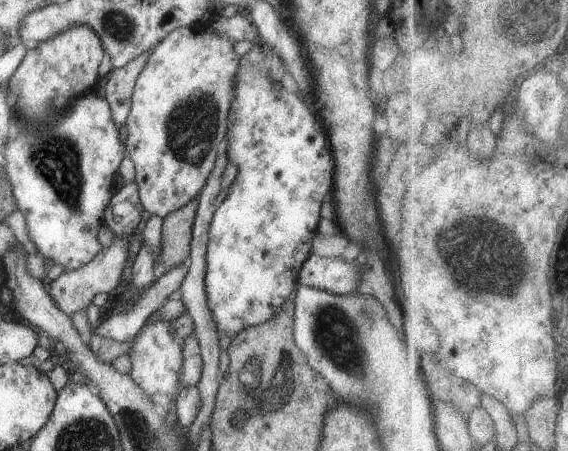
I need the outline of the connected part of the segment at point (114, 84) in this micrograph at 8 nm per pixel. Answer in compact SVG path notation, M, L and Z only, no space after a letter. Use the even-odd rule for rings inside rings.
M150 47L134 60L131 60L122 69L112 70L108 74L108 82L105 86L106 100L109 102L113 119L120 126L125 122L131 111L132 95L138 75L144 70L150 53L155 49Z

